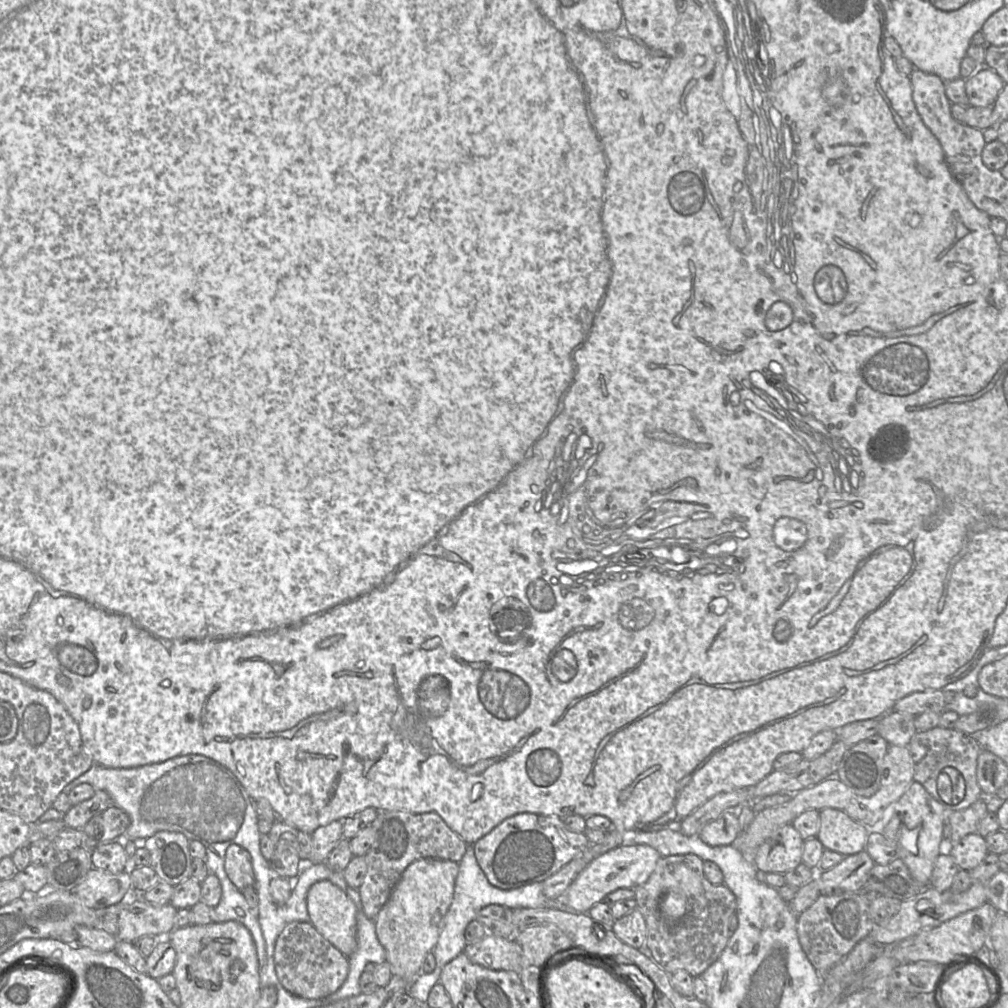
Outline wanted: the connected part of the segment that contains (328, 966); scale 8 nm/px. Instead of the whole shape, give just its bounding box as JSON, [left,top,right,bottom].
[274,922,349,999]

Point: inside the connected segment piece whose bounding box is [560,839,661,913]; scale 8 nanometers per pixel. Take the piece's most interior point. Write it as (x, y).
(629, 865)

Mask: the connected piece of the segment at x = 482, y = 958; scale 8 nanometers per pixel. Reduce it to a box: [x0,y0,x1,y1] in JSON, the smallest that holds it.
[464,933,527,975]

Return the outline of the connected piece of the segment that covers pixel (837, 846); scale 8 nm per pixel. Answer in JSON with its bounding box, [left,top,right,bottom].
[816,808,868,856]

